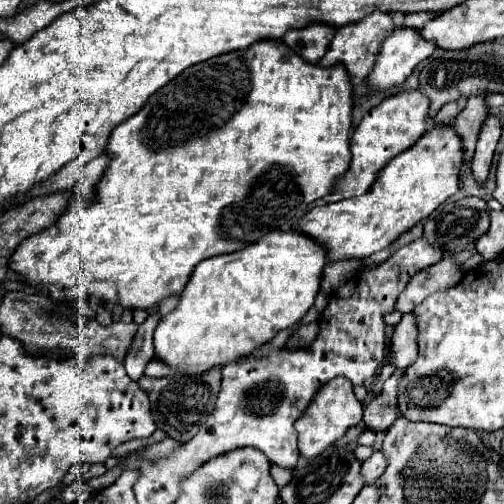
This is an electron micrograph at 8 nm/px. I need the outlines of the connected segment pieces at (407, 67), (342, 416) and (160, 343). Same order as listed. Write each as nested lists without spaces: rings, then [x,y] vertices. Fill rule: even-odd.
[[[394,29],[394,33],[384,41],[380,55],[376,55],[376,63],[366,85],[376,93],[400,87],[414,67],[434,51],[436,45],[424,41],[418,29]]]
[[[336,377],[328,383],[324,383],[324,387],[314,395],[312,405],[306,407],[304,415],[294,423],[294,427],[298,431],[300,455],[304,459],[314,459],[328,445],[332,445],[336,439],[340,439],[348,431],[348,427],[352,427],[360,421],[362,421],[362,403],[356,399],[354,391],[352,391],[352,381]]]
[[[270,231],[260,241],[228,255],[204,259],[196,265],[176,309],[164,315],[154,331],[154,357],[182,375],[202,375],[248,357],[256,347],[270,343],[278,331],[300,321],[320,289],[326,251],[314,239],[296,231]]]

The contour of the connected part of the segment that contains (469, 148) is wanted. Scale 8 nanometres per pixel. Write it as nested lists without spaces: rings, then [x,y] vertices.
[[[482,95],[470,97],[466,109],[454,121],[456,133],[460,133],[460,139],[464,143],[464,165],[470,163],[470,159],[474,155],[474,147],[476,147],[476,141],[478,141],[480,125],[482,125],[482,121],[488,115],[488,109],[486,109],[484,101],[486,101],[486,97],[482,97]]]

